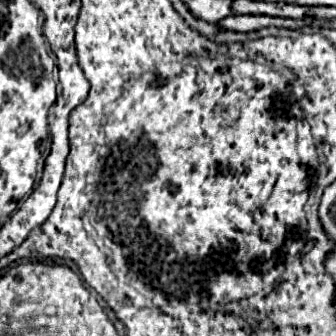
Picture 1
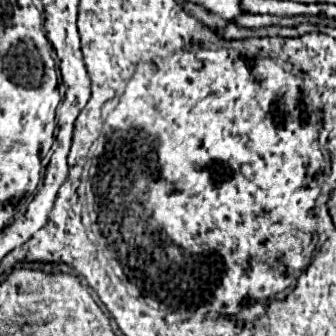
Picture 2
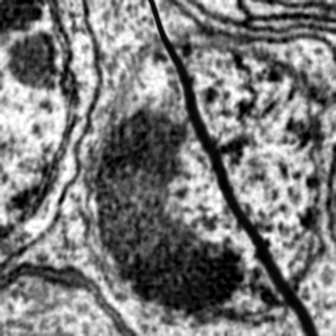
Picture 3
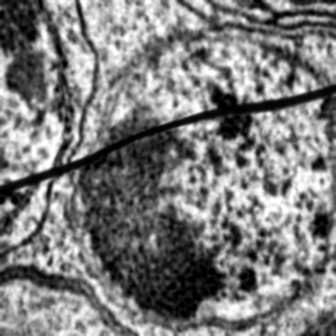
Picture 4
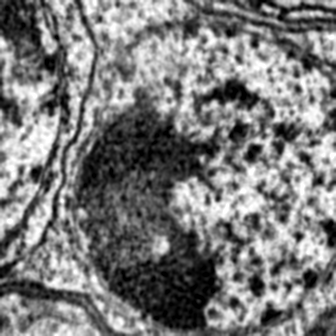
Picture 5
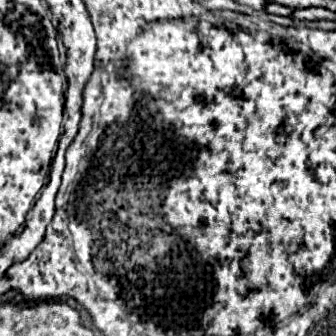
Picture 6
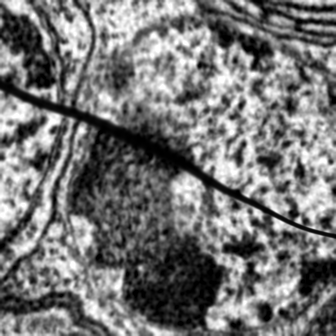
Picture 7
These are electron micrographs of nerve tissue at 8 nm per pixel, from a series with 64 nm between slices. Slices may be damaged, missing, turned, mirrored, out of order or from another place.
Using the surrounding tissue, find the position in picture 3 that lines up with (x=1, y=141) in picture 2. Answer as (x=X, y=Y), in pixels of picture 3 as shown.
(x=8, y=138)

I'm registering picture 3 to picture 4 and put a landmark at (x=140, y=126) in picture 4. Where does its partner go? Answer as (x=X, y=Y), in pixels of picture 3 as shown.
(x=150, y=113)

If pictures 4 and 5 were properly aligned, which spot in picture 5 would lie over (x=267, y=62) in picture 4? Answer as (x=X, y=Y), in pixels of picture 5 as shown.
(x=264, y=55)

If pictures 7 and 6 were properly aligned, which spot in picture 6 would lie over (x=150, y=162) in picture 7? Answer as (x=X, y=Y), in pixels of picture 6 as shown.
(x=144, y=177)

